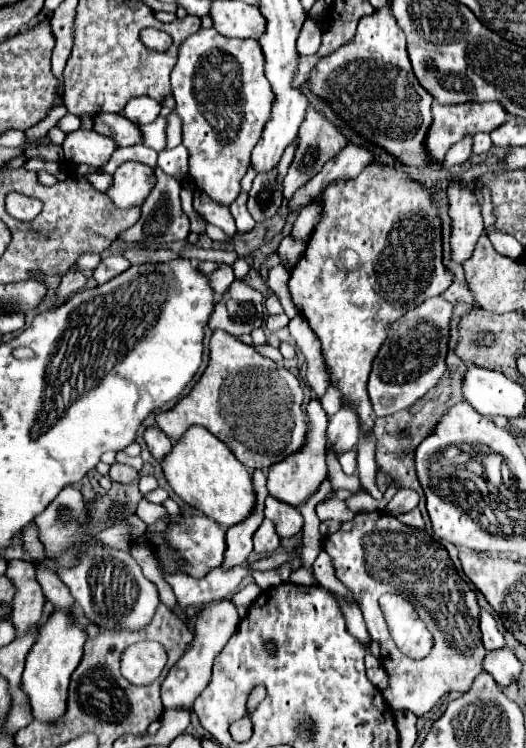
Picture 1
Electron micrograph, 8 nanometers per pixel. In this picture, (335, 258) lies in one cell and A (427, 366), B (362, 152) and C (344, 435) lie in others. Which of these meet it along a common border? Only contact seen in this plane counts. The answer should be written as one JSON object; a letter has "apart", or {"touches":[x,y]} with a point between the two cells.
{"A":{"touches":[382,345]},"B":{"touches":[347,177]},"C":{"touches":[357,414]}}

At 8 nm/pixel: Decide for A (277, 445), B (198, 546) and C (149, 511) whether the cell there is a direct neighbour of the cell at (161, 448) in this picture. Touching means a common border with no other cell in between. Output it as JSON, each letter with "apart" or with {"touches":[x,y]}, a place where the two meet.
{"A":{"touches":[165,434]},"B":"apart","C":"apart"}

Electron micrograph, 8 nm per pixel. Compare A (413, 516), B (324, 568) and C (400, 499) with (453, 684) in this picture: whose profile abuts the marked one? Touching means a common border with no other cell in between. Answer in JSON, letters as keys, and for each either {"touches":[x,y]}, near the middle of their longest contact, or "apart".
{"A":{"touches":[409,524]},"B":{"touches":[334,571]},"C":{"touches":[390,514]}}

